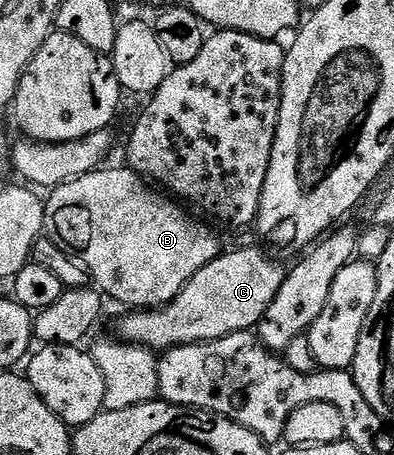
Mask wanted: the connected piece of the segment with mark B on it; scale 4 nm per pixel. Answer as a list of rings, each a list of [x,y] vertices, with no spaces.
[[[113,167],[110,171],[98,169],[72,179],[70,183],[52,188],[48,192],[49,199],[44,200],[45,231],[48,238],[59,245],[59,249],[63,249],[85,267],[88,278],[108,298],[110,295],[115,302],[122,303],[125,309],[165,307],[183,290],[187,281],[199,273],[199,269],[222,254],[223,246],[217,240],[218,232],[208,222],[205,224],[192,219],[188,215],[190,212],[180,202],[154,189],[134,171],[121,167]]]

